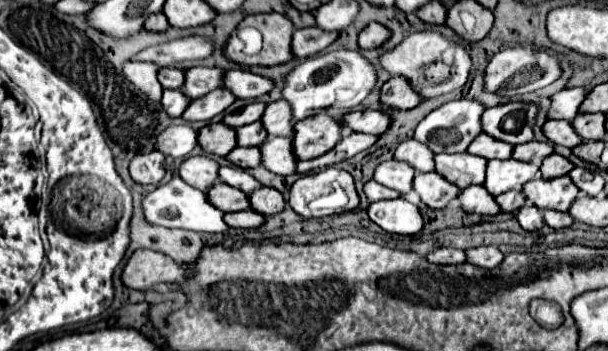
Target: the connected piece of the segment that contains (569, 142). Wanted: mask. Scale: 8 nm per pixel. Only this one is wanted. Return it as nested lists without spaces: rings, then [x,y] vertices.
[[[550,119],[544,123],[544,133],[552,143],[558,143],[558,145],[564,145],[570,149],[574,149],[582,141],[580,135],[576,135],[576,131],[572,131],[572,123],[568,123],[568,121]]]

